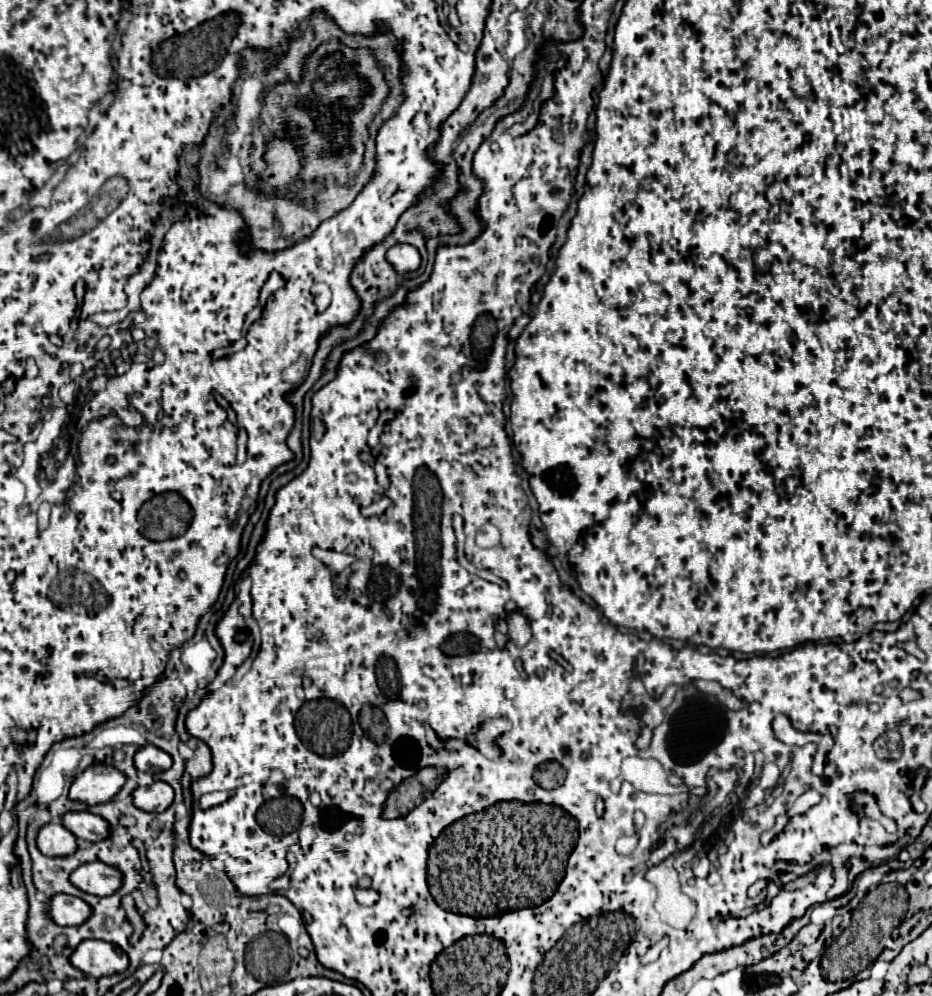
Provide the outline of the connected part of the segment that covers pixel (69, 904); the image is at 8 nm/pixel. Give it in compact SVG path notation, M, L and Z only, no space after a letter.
M58 894L50 900L50 916L58 926L80 926L92 916L92 908L76 896Z

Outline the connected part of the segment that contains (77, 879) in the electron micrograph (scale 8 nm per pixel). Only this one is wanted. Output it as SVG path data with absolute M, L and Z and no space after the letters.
M88 862L70 874L70 882L96 896L110 896L122 886L122 872L106 862Z

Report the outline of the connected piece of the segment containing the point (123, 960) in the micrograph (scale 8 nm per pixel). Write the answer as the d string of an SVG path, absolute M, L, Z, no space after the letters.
M84 940L78 944L74 954L70 956L72 966L82 970L88 976L102 978L110 974L124 972L128 968L128 954L120 950L116 944L104 940Z

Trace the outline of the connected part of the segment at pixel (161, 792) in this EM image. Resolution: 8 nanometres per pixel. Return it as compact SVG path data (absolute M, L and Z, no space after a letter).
M156 780L152 786L142 786L134 792L134 804L146 812L164 812L174 802L170 784Z

